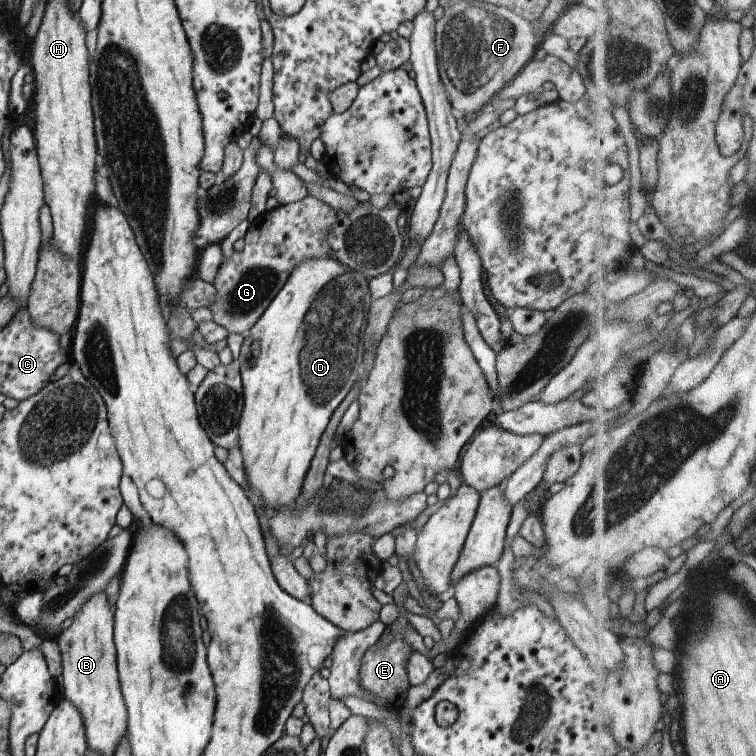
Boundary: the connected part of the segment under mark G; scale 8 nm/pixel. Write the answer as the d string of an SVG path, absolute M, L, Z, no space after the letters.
M311 195L264 212L251 224L244 250L235 251L230 258L223 258L219 265L212 282L215 298L209 308L213 322L222 326L228 334L247 334L300 262L332 255L326 236L331 225L333 227L336 224L337 214L329 205Z

